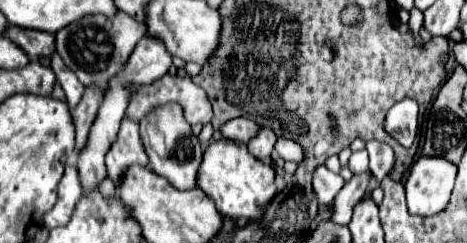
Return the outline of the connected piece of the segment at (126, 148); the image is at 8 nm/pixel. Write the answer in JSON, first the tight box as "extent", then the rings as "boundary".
{"extent":[105,119,147,185],"boundary":[[[131,119],[121,121],[121,129],[117,133],[117,139],[105,155],[105,163],[107,163],[107,173],[115,181],[115,185],[119,183],[123,171],[129,165],[133,165],[133,163],[147,165],[147,155],[145,155],[143,145],[141,145],[137,123],[133,123]]]}

